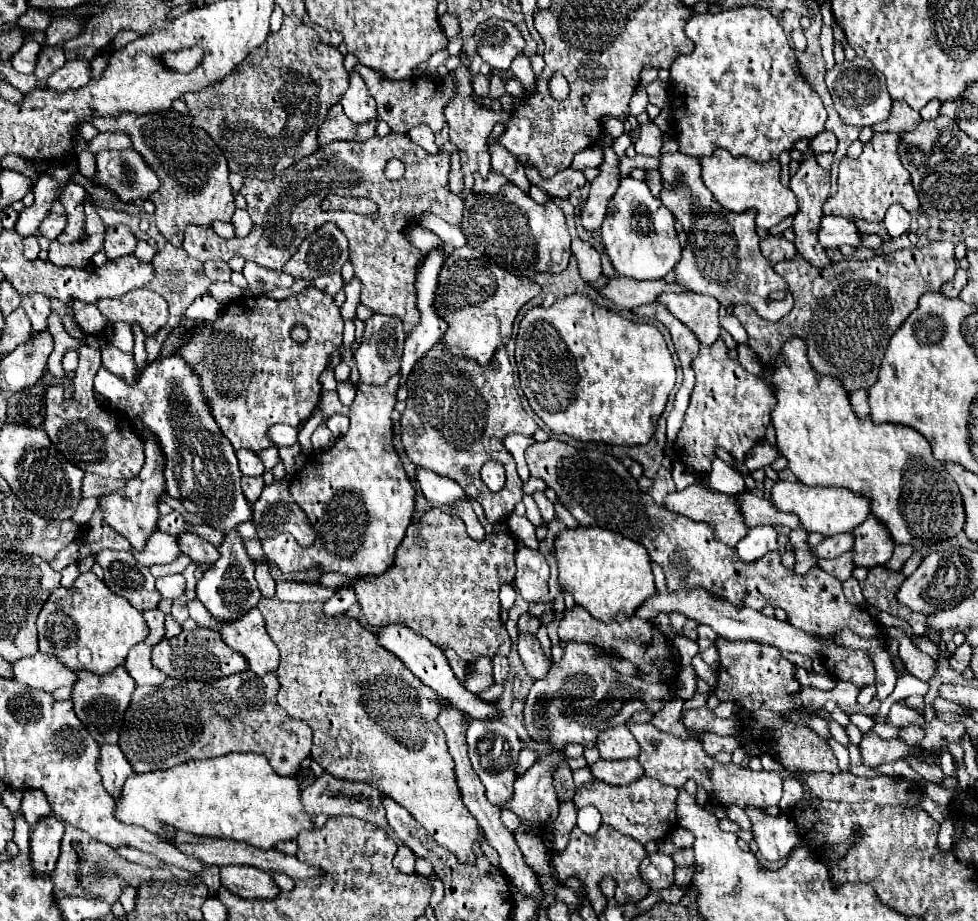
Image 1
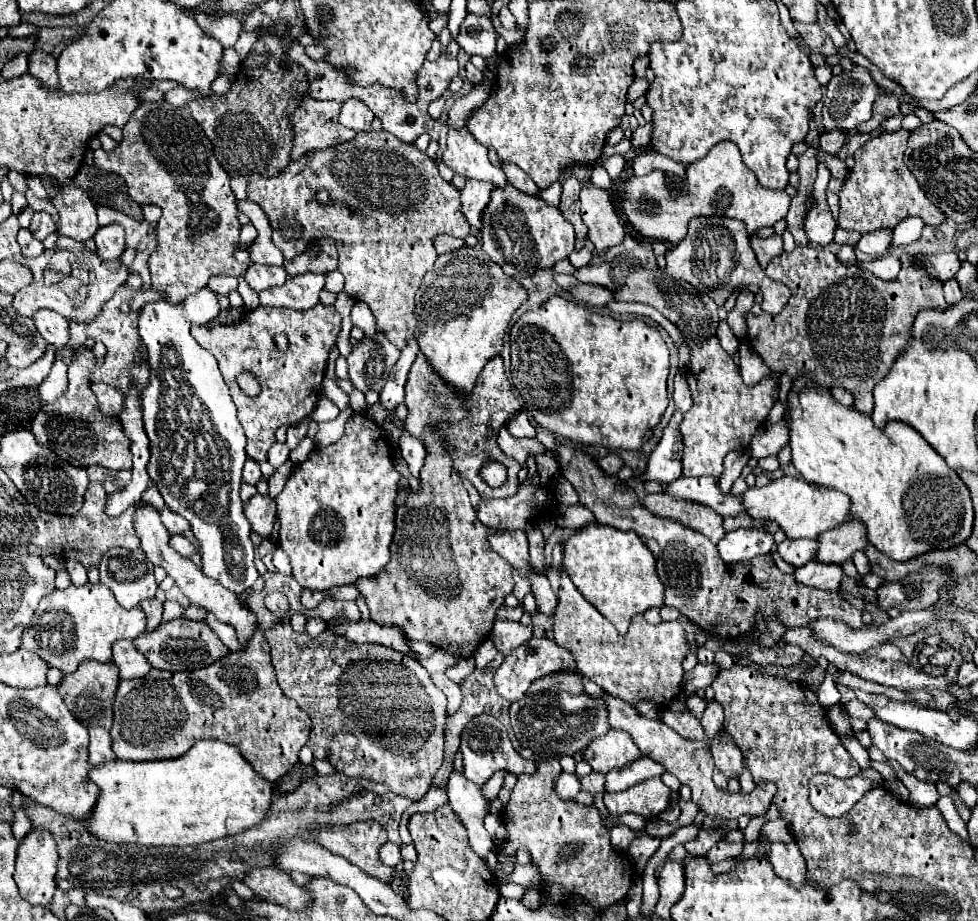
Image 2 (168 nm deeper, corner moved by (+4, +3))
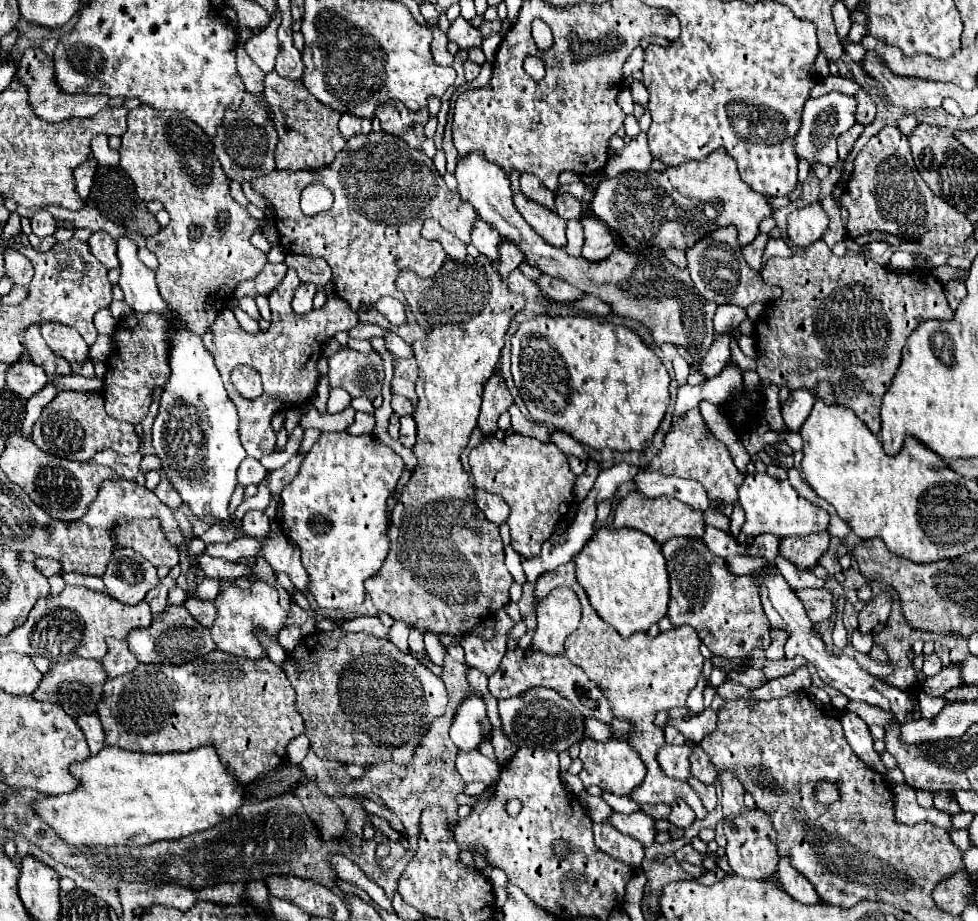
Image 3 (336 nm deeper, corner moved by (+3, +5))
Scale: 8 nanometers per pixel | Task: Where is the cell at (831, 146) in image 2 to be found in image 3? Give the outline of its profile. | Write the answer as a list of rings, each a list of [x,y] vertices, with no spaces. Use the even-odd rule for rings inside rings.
[[[855,123],[847,133],[843,133],[839,139],[837,139],[837,151],[839,151],[839,159],[845,159],[847,153],[851,151],[853,143],[857,141],[857,137],[863,133],[863,125]]]

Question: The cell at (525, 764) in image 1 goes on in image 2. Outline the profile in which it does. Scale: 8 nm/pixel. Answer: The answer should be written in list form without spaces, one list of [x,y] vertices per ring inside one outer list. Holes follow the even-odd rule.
[[[498,771],[498,773],[494,773],[484,785],[482,785],[482,793],[484,793],[484,797],[486,799],[492,799],[492,797],[496,797],[498,795],[498,791],[502,789],[502,783],[504,783],[504,775],[506,775],[508,771]]]

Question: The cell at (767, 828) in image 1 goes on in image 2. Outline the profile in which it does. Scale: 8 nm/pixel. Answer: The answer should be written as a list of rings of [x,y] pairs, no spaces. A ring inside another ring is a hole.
[[[774,843],[768,853],[768,861],[772,863],[774,873],[790,881],[794,889],[800,889],[804,885],[806,861],[798,851],[798,847],[786,847],[784,843]]]

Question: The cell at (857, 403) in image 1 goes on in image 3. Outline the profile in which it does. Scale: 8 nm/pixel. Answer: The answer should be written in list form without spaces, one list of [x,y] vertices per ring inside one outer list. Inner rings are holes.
[[[821,381],[821,383],[817,385],[815,393],[819,393],[819,397],[821,397],[827,405],[833,405],[833,403],[835,403],[835,391],[833,391],[833,387],[831,387],[827,381]]]

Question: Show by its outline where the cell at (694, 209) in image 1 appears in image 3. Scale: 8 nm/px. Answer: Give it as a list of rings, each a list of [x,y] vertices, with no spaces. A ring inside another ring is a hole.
[[[721,227],[715,233],[705,235],[699,239],[693,247],[687,247],[687,269],[691,273],[691,279],[699,293],[715,301],[717,305],[723,303],[735,303],[739,307],[749,307],[751,303],[769,303],[781,297],[781,289],[775,285],[767,285],[759,271],[751,269],[741,253],[741,245],[737,241],[737,229],[735,227]]]

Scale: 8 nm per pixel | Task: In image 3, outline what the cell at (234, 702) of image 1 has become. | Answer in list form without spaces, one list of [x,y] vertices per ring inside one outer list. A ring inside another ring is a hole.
[[[211,651],[209,655],[203,655],[195,661],[189,661],[185,665],[139,665],[135,671],[127,673],[127,675],[121,675],[121,677],[115,677],[115,679],[107,679],[105,685],[103,685],[103,701],[99,703],[99,709],[97,709],[97,715],[103,723],[103,729],[105,729],[105,743],[107,745],[113,745],[113,747],[121,747],[121,749],[127,749],[127,751],[139,751],[139,753],[171,753],[171,751],[191,751],[191,749],[197,749],[201,745],[213,745],[217,751],[219,751],[219,757],[235,771],[239,783],[247,785],[251,781],[255,781],[259,775],[275,769],[285,757],[287,757],[287,745],[305,733],[305,721],[303,717],[299,715],[297,711],[297,705],[295,705],[295,689],[291,687],[291,683],[287,681],[283,669],[279,665],[275,665],[269,657],[261,657],[261,659],[255,659],[255,661],[247,661],[245,657],[235,657],[231,653],[223,653],[223,651]]]

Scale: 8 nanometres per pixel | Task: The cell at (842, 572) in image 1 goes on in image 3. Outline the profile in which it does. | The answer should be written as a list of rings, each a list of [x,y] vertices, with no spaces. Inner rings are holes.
[[[775,557],[775,563],[777,563],[777,569],[781,571],[781,575],[785,577],[785,581],[789,583],[791,589],[807,589],[807,587],[823,587],[825,581],[815,577],[813,573],[809,571],[801,571],[797,569],[795,565],[791,565],[787,559],[783,557]]]

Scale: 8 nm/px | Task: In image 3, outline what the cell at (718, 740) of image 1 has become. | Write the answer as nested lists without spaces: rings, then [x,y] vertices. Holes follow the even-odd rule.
[[[725,769],[719,773],[719,783],[723,789],[723,797],[721,797],[721,805],[723,805],[723,813],[725,815],[735,815],[735,813],[743,813],[747,807],[743,803],[743,795],[745,789],[741,785],[741,781],[735,777],[733,771]]]

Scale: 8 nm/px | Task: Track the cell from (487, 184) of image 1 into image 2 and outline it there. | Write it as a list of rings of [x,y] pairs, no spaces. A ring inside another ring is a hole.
[[[466,181],[462,189],[462,213],[470,223],[470,235],[480,239],[480,227],[482,227],[482,213],[490,201],[492,185],[484,181]]]

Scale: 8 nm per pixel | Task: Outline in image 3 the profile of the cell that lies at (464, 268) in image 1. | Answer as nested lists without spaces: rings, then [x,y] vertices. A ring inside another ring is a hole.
[[[467,255],[463,261],[449,259],[439,273],[427,279],[421,279],[409,269],[401,271],[399,275],[397,285],[405,293],[417,323],[425,329],[425,341],[417,341],[413,345],[419,365],[419,405],[413,413],[417,423],[417,443],[413,453],[417,455],[419,463],[391,513],[391,551],[379,573],[365,581],[365,589],[373,605],[391,615],[395,621],[403,621],[421,633],[447,633],[463,637],[469,635],[479,621],[509,603],[509,587],[513,583],[513,577],[505,567],[499,527],[487,523],[483,513],[479,513],[479,507],[475,505],[475,489],[469,475],[463,471],[459,455],[467,447],[471,431],[477,427],[483,381],[495,373],[503,347],[503,335],[507,333],[513,315],[525,307],[525,297],[509,289],[509,285],[497,273],[493,261],[485,255],[475,259]]]

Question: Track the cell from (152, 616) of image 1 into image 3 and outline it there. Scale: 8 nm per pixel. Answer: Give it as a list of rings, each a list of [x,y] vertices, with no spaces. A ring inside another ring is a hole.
[[[159,583],[155,589],[151,589],[151,591],[147,593],[145,601],[149,603],[153,615],[163,613],[163,611],[167,609],[167,591],[169,591],[169,589],[167,589],[163,583]]]

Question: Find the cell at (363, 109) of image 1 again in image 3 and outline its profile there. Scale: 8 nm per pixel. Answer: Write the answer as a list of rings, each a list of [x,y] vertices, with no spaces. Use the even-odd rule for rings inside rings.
[[[343,113],[339,119],[339,133],[345,139],[349,139],[351,135],[357,135],[357,133],[371,133],[371,119],[357,117],[353,113]]]

